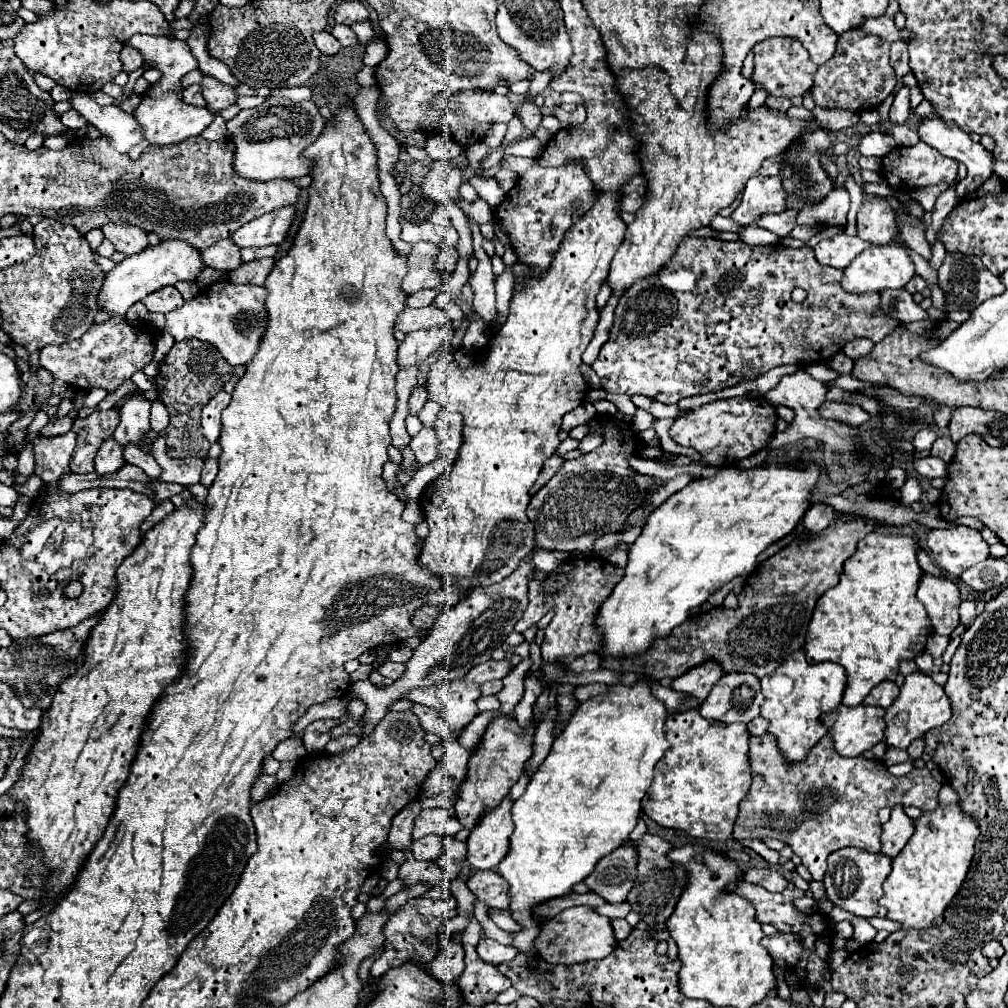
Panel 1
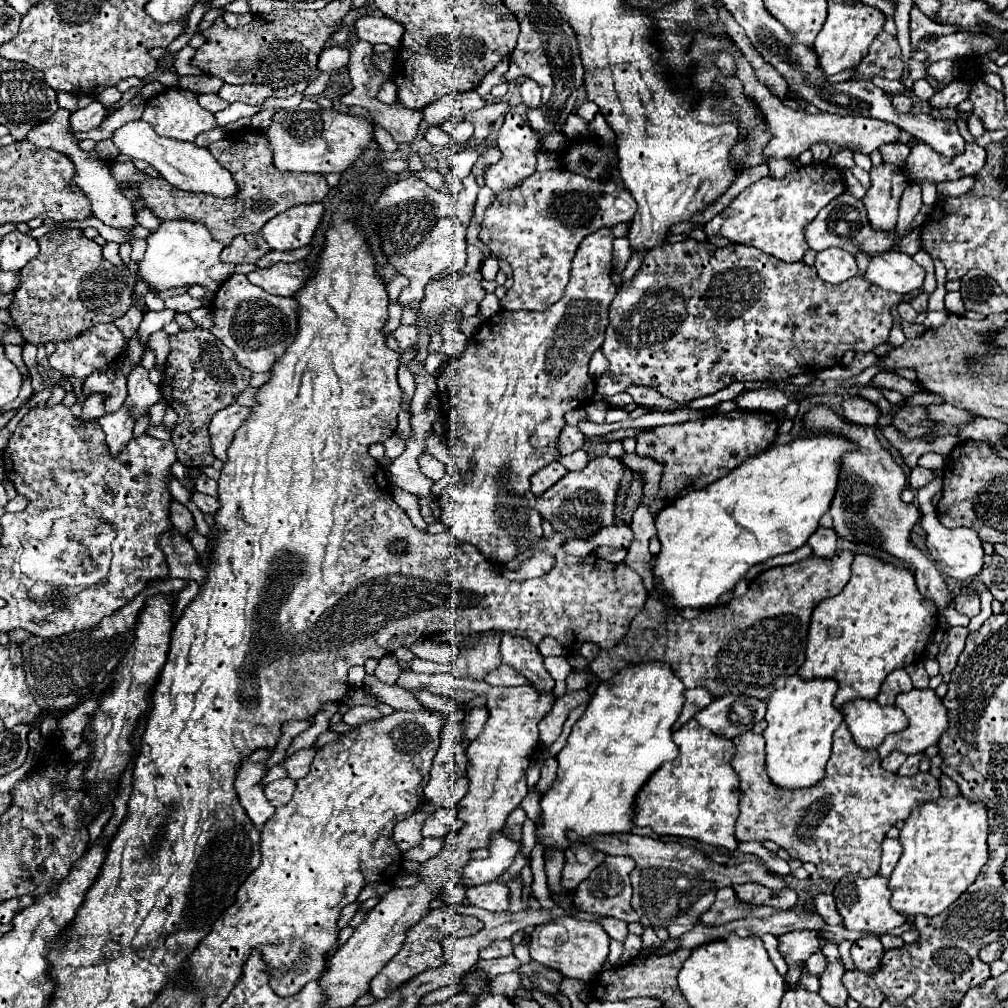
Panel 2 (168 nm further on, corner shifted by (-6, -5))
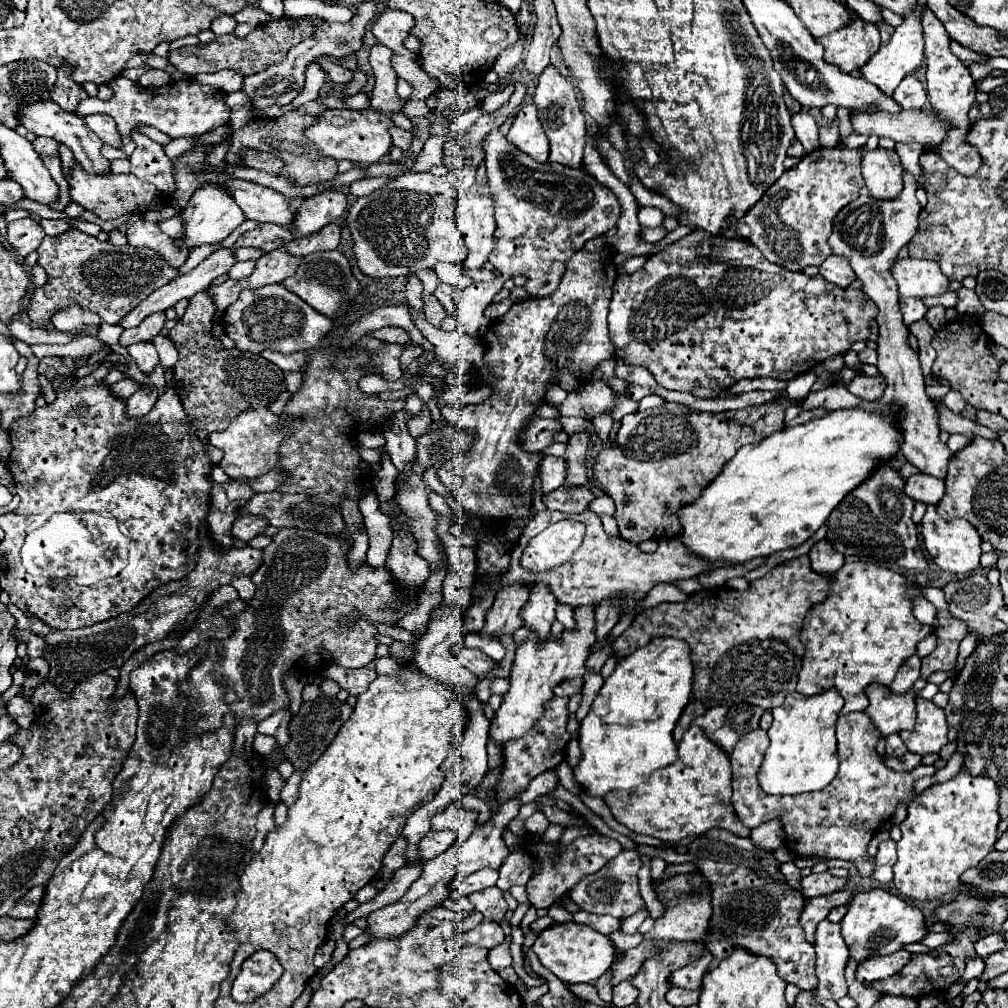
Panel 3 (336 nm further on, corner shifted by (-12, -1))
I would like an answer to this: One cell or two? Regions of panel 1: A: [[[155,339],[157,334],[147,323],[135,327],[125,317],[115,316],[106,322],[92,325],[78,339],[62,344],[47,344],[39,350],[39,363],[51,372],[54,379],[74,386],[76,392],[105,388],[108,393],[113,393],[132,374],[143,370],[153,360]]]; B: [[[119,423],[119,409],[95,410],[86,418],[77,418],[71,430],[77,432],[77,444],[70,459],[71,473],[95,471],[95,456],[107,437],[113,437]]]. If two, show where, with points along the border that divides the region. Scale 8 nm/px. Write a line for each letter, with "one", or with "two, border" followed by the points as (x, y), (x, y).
A: one
B: one

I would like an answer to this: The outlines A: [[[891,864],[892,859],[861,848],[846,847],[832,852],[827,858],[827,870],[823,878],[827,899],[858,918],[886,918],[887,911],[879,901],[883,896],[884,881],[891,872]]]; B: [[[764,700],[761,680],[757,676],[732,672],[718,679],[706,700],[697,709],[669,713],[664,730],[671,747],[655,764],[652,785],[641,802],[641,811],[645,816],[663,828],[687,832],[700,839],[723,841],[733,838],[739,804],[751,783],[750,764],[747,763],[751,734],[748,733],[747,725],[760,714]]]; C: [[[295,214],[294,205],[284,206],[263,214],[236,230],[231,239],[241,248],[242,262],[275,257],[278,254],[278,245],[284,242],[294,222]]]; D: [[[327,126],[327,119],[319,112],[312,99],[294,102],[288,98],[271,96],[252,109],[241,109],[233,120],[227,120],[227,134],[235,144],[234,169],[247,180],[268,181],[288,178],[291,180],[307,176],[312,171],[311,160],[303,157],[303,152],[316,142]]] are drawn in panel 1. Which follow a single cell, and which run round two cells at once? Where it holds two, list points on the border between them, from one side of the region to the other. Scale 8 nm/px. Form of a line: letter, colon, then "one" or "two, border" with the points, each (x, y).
A: one
B: two, border (697, 708), (698, 713), (707, 719), (724, 723), (740, 722), (747, 724)
C: two, border (277, 245), (243, 247), (241, 249)
D: one

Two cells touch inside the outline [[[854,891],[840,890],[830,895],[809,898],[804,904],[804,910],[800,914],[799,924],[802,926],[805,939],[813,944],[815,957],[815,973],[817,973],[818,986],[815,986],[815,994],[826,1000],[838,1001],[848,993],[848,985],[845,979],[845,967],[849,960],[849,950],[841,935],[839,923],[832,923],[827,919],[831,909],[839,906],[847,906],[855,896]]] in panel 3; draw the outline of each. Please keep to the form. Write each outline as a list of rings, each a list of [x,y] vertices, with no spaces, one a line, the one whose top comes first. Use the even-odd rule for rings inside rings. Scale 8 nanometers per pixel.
[[[840,890],[830,895],[809,898],[809,901],[804,904],[804,910],[799,918],[799,924],[802,926],[806,941],[814,944],[814,932],[817,929],[818,923],[828,918],[827,916],[830,914],[831,909],[850,904],[855,894],[852,890]]]
[[[822,920],[814,937],[815,973],[818,979],[814,992],[818,997],[838,1001],[848,993],[845,967],[849,960],[849,950],[843,941],[839,923]]]

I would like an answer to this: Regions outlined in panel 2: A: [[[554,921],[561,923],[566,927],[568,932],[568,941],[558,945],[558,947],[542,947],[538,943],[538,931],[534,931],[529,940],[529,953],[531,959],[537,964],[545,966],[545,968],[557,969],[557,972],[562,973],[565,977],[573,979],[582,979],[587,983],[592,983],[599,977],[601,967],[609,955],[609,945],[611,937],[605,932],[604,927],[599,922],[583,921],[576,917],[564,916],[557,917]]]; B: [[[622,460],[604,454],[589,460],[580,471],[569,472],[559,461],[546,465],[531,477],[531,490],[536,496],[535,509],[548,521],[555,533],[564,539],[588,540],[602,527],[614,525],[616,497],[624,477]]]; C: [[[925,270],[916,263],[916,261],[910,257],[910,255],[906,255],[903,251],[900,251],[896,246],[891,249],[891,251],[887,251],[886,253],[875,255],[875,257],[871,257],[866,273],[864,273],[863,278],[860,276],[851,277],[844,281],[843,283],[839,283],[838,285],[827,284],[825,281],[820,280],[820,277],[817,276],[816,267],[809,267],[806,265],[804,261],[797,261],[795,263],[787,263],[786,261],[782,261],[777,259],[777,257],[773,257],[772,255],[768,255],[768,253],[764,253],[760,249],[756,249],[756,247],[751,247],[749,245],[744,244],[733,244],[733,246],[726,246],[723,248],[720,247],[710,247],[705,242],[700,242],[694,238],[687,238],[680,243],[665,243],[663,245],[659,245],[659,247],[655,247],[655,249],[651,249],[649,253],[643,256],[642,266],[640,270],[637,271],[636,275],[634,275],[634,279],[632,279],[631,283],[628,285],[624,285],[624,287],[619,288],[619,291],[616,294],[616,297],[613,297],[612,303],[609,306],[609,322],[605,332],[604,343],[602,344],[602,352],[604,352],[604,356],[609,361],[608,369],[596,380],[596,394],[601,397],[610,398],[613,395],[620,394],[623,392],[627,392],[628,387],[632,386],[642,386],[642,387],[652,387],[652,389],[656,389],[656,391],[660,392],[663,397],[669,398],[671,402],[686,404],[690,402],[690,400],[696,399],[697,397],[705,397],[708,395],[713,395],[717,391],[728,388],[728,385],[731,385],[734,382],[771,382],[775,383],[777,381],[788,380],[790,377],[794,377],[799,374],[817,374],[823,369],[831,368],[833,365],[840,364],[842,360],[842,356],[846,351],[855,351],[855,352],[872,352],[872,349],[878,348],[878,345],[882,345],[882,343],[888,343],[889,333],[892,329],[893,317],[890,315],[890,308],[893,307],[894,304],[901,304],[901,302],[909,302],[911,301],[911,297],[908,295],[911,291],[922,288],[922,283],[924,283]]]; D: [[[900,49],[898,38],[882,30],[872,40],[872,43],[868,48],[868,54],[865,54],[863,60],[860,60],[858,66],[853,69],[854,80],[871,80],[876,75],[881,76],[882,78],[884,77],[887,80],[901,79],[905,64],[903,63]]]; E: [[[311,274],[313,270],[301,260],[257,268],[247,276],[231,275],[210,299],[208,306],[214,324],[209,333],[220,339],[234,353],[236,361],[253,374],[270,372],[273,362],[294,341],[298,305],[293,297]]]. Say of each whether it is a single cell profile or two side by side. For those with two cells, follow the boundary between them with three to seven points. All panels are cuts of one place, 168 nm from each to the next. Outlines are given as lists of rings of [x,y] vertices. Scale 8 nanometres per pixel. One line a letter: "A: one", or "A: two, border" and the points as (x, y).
A: one
B: two, border (569, 472), (546, 491), (536, 496)
C: two, border (863, 278), (879, 288), (907, 295)
D: one
E: two, border (247, 275), (254, 284), (267, 292), (292, 297)

